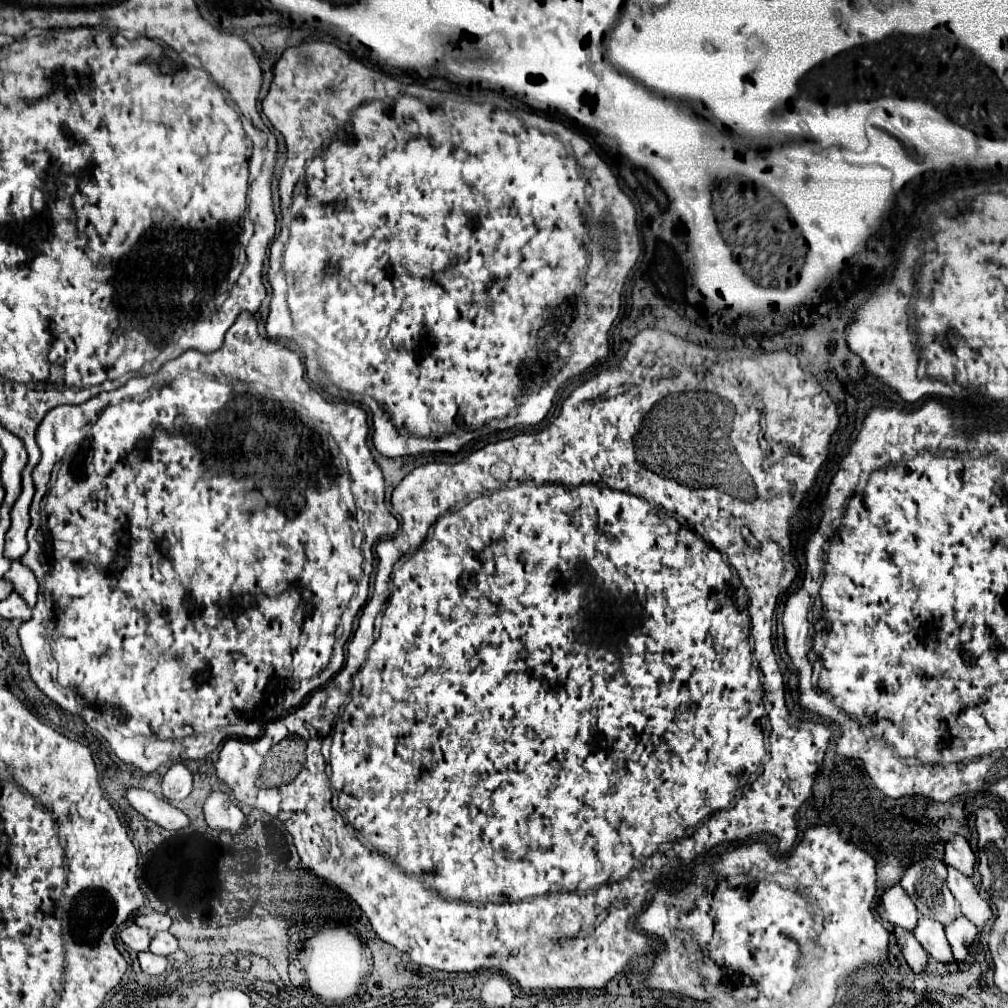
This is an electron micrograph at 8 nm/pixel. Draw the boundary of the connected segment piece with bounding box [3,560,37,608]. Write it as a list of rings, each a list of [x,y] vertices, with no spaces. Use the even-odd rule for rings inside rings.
[[[17,560],[11,564],[9,572],[3,578],[9,578],[9,582],[13,582],[13,590],[17,590],[31,608],[35,606],[35,602],[37,602],[37,580],[35,580],[35,574],[31,572],[31,568],[27,568],[25,564],[21,564]]]

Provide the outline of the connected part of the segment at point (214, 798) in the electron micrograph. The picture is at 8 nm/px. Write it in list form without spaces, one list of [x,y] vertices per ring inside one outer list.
[[[213,790],[207,796],[207,800],[203,804],[203,812],[205,812],[205,820],[207,820],[209,828],[219,830],[219,832],[229,830],[229,832],[237,834],[247,824],[245,814],[239,810],[239,806],[235,806],[231,796],[221,790]]]

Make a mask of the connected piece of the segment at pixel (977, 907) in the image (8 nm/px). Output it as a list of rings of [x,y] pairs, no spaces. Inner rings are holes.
[[[947,866],[947,872],[949,872],[947,886],[949,886],[951,894],[955,896],[955,900],[959,902],[961,914],[965,914],[977,928],[983,928],[985,922],[991,918],[991,908],[979,896],[979,892],[973,884],[973,878],[961,874],[953,866]]]

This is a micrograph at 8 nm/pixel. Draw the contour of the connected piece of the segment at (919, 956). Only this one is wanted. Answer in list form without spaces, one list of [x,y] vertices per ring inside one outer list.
[[[895,926],[895,938],[897,938],[897,944],[899,944],[899,948],[901,948],[907,964],[909,964],[915,972],[921,972],[921,970],[925,968],[927,954],[925,954],[925,950],[921,948],[921,944],[917,942],[917,938],[913,938],[913,932]]]

